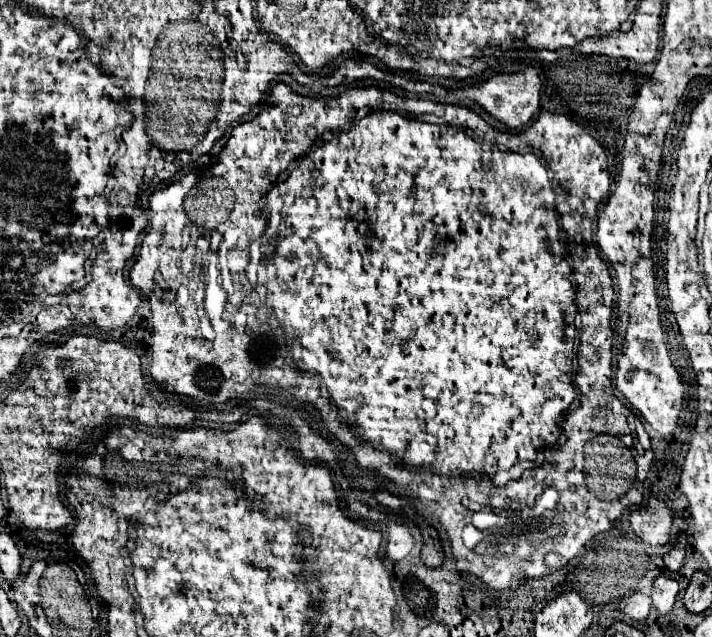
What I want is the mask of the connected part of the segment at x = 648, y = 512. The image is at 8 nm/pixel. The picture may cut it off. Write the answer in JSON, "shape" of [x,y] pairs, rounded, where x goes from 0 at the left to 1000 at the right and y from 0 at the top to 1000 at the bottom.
{"shape":[[[914,782],[912,791],[900,804],[883,810],[883,819],[892,841],[897,841],[906,854],[931,857],[940,851],[945,810],[934,788]]]}

